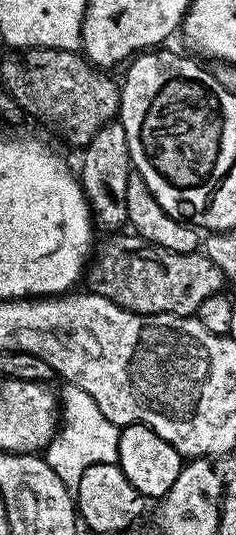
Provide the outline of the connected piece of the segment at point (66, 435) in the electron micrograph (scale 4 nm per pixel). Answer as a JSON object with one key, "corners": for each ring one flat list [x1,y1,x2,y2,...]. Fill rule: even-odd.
{"corners":[[67,384,65,386,66,390,61,390,60,393,60,421,61,428,59,428,57,437,54,438,53,441,50,442,48,448,45,450,44,456,49,465,53,467,59,475,64,479,77,479,82,476,82,472,86,470,88,467,92,467,93,465,113,465,117,462,118,459,118,434,120,432,119,426,113,425,108,418,106,418,103,413,100,411,100,407,96,403,96,399,92,399,92,395,86,389,80,388,78,385]]}

